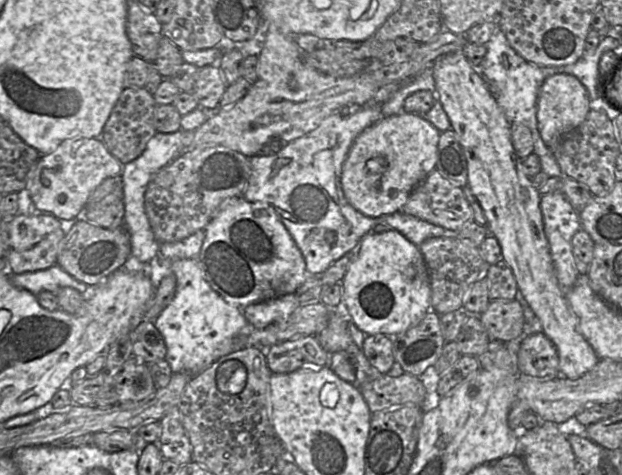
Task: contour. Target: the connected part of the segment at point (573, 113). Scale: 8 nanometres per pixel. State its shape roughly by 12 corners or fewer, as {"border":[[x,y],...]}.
{"border":[[566,73],[547,77],[536,112],[554,147],[584,122],[589,94]]}

